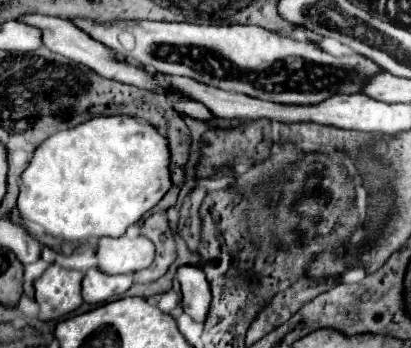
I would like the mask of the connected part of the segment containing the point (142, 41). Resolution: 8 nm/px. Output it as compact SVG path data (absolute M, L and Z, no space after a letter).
M74 20L76 26L80 26L84 32L88 32L92 38L100 40L108 48L112 48L116 54L128 58L134 64L144 64L148 68L160 70L164 74L174 76L188 76L202 84L226 90L226 92L238 92L252 98L278 102L278 104L320 104L328 100L334 94L358 94L362 92L364 84L380 74L380 66L374 64L366 56L358 54L344 54L344 56L332 56L326 50L322 50L312 40L292 40L284 34L270 32L260 26L246 26L246 24L190 24L190 22L110 22L110 24L94 24L90 20Z

